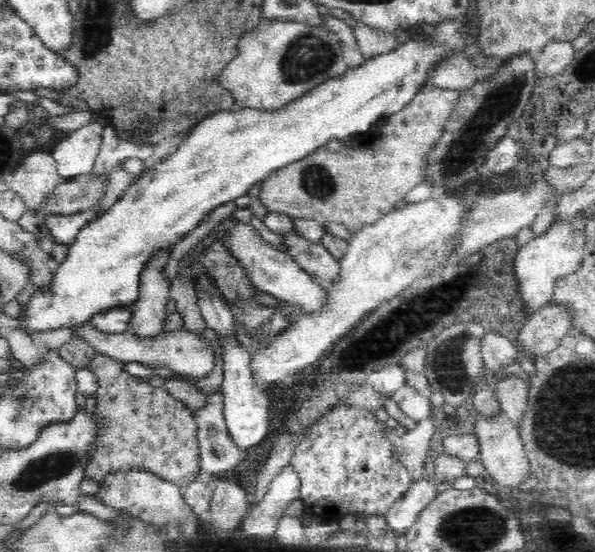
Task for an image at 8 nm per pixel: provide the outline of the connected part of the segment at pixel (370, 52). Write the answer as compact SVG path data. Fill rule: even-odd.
M359 24L353 29L355 41L363 60L369 60L388 52L393 52L399 47L400 41L394 36L394 32L386 32L379 28Z

